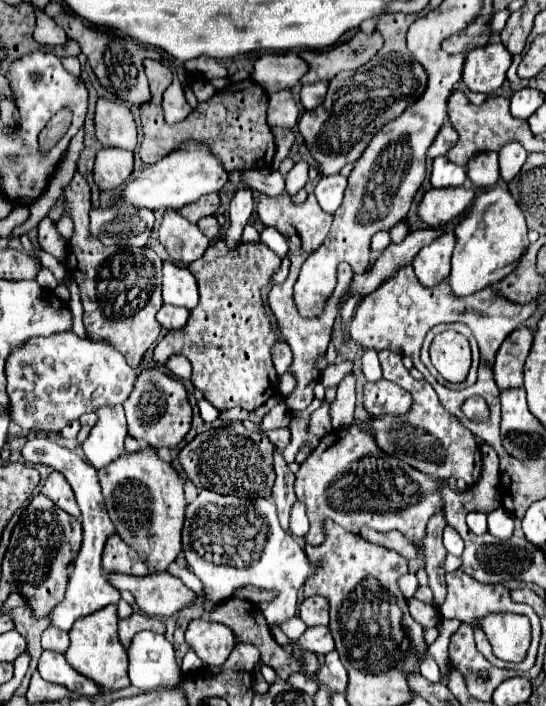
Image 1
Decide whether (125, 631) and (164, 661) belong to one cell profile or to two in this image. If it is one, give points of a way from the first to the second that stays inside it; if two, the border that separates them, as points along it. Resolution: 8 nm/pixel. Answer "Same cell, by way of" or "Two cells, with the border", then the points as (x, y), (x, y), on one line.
Two cells, with the border (131, 642), (132, 637), (135, 634), (142, 632), (143, 630), (152, 630), (153, 632), (158, 632), (159, 634), (165, 633)

